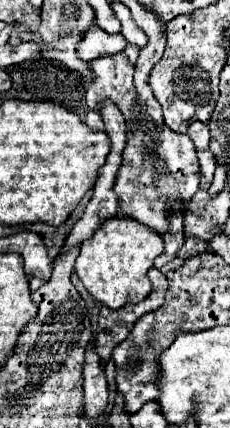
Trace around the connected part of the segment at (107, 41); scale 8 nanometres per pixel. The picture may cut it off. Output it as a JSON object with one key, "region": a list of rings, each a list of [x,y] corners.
{"region":[[[89,26],[89,30],[77,42],[77,56],[81,60],[93,60],[99,56],[111,56],[121,52],[127,46],[127,40],[121,34],[107,34],[99,26]]]}

